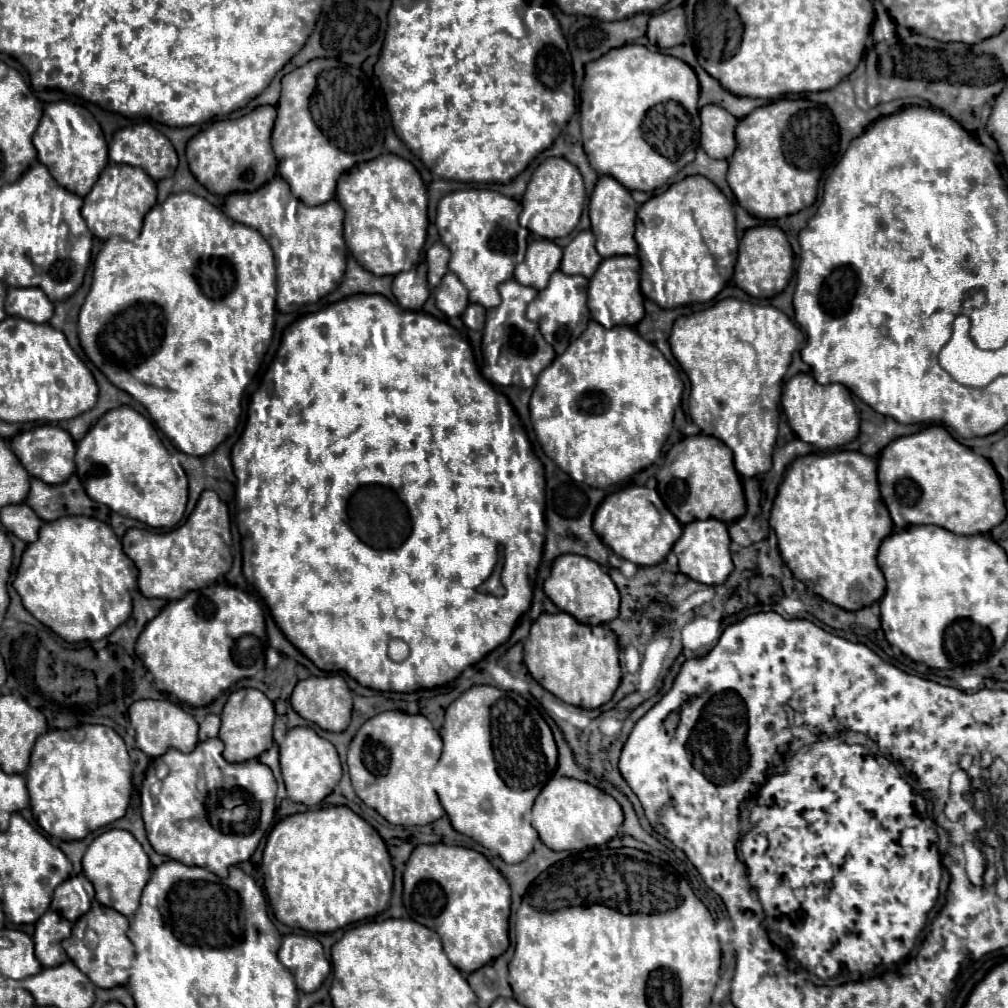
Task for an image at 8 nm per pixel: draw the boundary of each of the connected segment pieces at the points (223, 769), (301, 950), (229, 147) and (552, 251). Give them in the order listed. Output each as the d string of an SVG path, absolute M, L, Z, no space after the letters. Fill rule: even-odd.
M218 737L199 743L191 753L169 749L165 755L153 760L140 790L141 816L151 847L157 853L185 865L205 867L219 877L227 877L227 869L231 865L243 863L255 853L261 837L267 833L265 829L269 829L269 823L273 823L277 795L277 783L267 765L257 759L229 763L222 755L223 750L224 744ZM235 787L247 791L259 803L261 813L257 813L257 819L253 819L253 825L259 827L259 831L223 833L220 829L211 827L205 811L209 791L231 790Z
M285 935L279 961L293 973L297 987L305 993L319 989L331 971L321 943L311 935Z
M271 105L257 107L239 119L215 121L187 143L187 161L191 173L215 195L235 191L255 191L277 173L277 161L271 149L271 129L277 111Z
M537 239L529 243L525 261L515 267L515 279L521 285L541 291L545 289L551 273L559 269L559 263L561 263L561 249L549 239Z

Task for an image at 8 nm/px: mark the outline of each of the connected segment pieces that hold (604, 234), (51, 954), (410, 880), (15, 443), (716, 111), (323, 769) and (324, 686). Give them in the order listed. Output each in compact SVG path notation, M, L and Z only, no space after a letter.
M599 177L595 191L589 199L589 219L591 219L591 231L597 237L597 251L601 257L613 257L613 255L635 255L637 253L637 241L635 241L635 215L637 215L637 203L633 201L631 193L613 177Z
M47 911L45 915L41 915L41 919L35 925L33 941L35 941L35 957L41 961L43 967L61 965L67 961L61 941L69 937L69 933L71 923L65 921L65 917L61 917L59 913Z
M445 843L417 845L403 873L403 903L413 921L437 931L449 961L463 973L473 973L497 959L509 947L511 889L507 879L477 851Z
M37 425L29 431L21 431L11 439L11 449L19 457L21 465L27 469L29 475L49 483L49 485L59 485L61 481L67 481L69 475L75 471L75 441L71 435L55 425Z
M705 105L701 109L701 147L705 149L705 153L713 159L729 159L735 151L735 125L737 125L737 119L727 113L725 109L721 109L719 105Z
M293 727L285 735L283 743L279 745L279 761L289 799L309 807L321 803L333 791L333 787L339 783L343 775L335 747L327 739L319 737L311 727Z
M325 675L325 677L309 677L295 685L291 695L293 709L307 721L317 723L325 731L343 731L351 721L353 709L353 693L347 687L341 675Z

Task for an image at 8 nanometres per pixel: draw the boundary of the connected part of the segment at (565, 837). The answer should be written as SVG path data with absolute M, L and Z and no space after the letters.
M555 775L535 799L533 827L541 841L553 851L581 851L595 845L603 845L613 839L623 823L623 811L619 803L605 791L579 779Z

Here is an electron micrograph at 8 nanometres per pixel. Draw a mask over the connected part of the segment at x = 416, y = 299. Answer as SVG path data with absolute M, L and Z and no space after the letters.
M423 263L423 269L421 267L413 267L409 271L403 271L403 273L395 275L391 291L393 291L397 303L403 309L419 311L421 303L425 303L425 299L429 297L427 265Z

